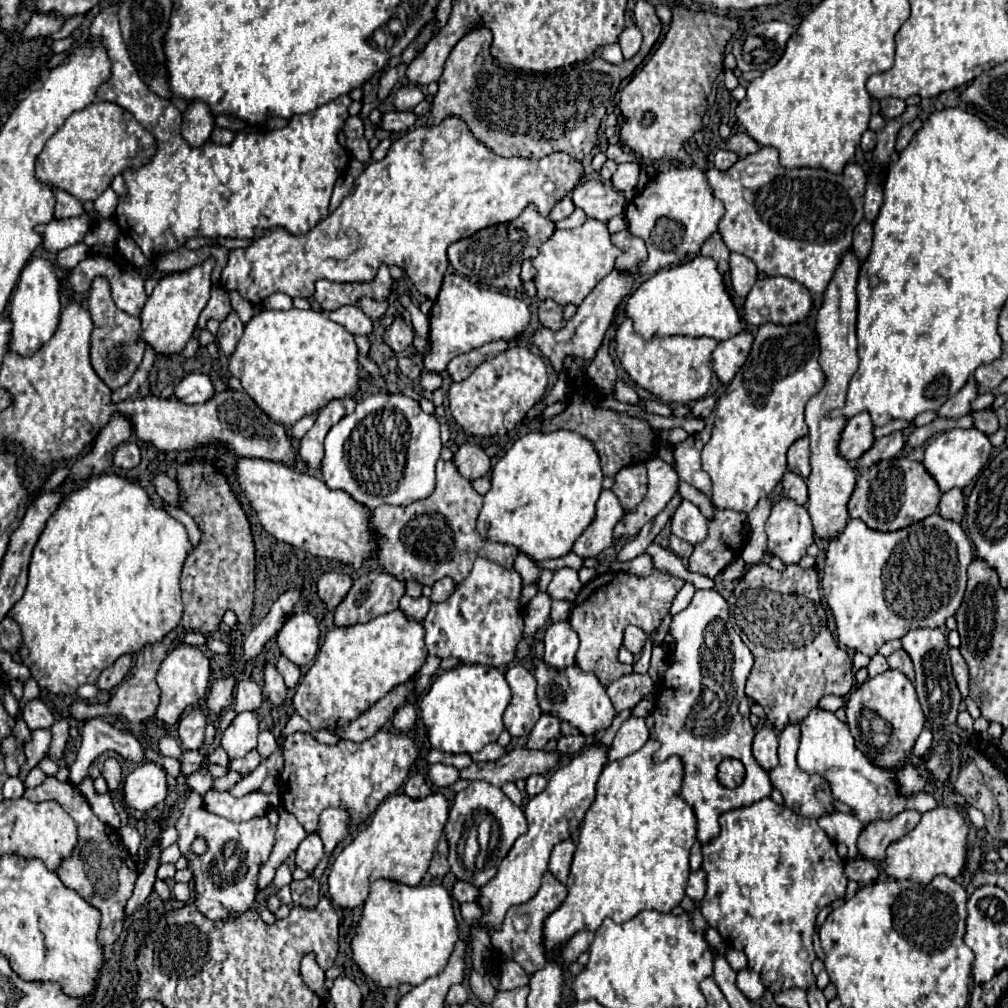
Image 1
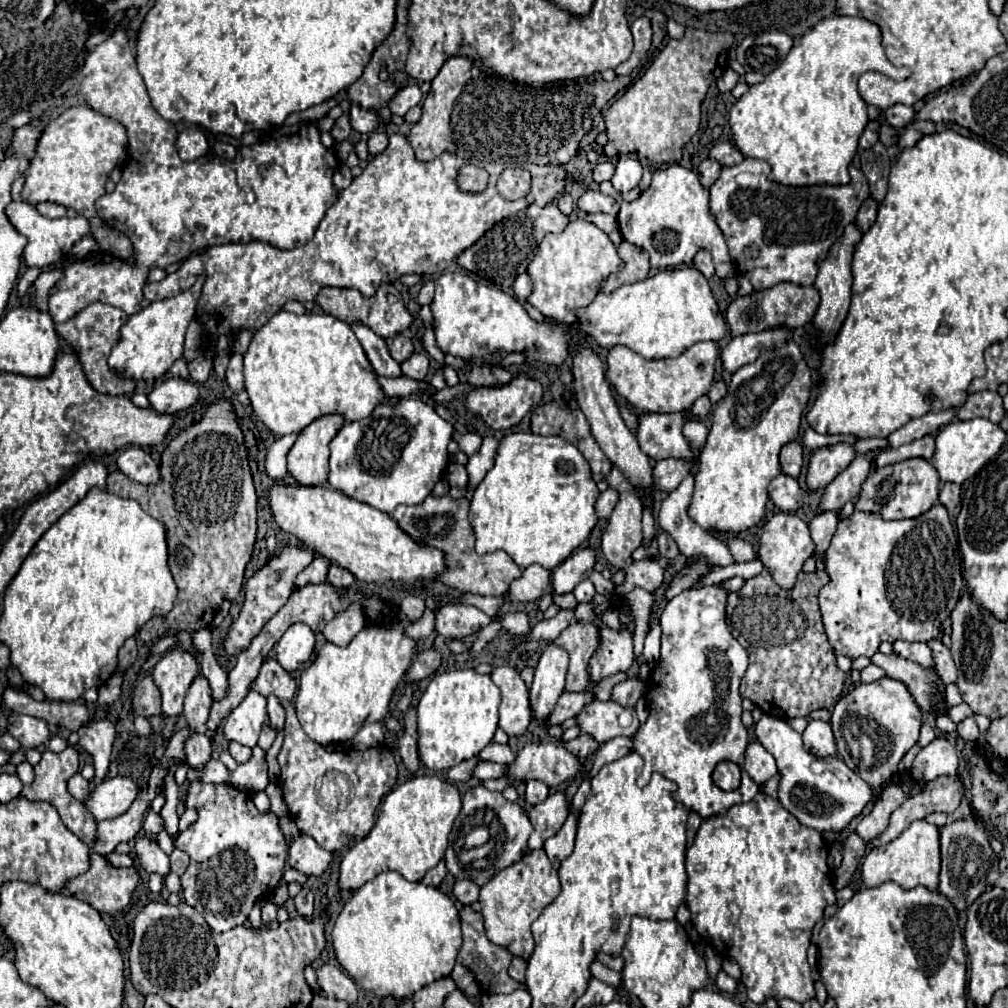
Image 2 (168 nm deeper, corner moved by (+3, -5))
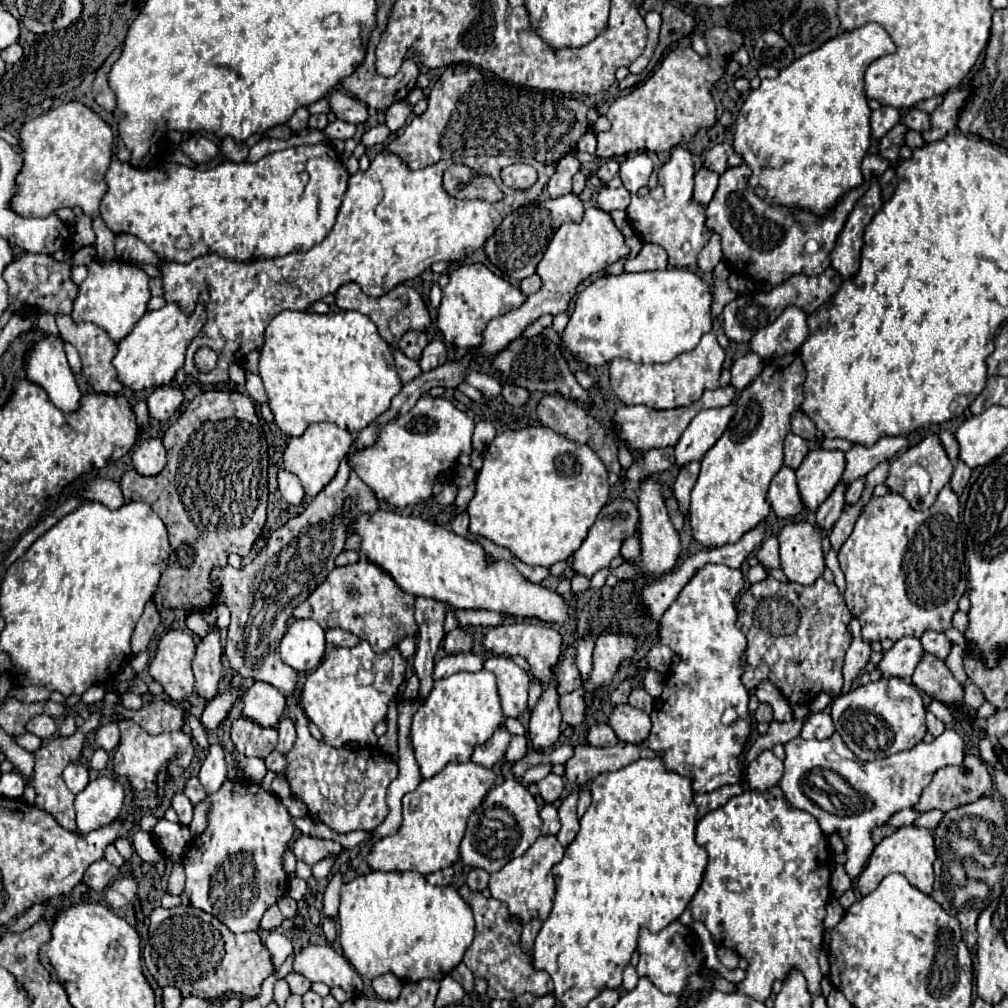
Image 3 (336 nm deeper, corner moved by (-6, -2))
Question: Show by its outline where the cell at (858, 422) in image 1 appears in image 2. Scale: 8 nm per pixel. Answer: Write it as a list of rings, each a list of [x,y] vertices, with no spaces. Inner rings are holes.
[[[837,443],[821,447],[813,453],[807,469],[807,485],[811,489],[827,487],[855,457],[855,447],[849,443]]]

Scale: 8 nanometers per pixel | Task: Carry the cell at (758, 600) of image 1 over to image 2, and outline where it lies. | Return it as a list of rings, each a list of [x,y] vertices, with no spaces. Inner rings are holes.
[[[763,569],[757,577],[747,579],[737,593],[729,593],[727,625],[731,635],[749,653],[749,669],[741,681],[741,695],[767,715],[795,719],[821,707],[831,709],[843,693],[847,675],[835,663],[823,623],[821,619],[815,623],[807,619],[811,609],[817,611],[815,593],[827,581],[825,571],[801,571],[795,587],[783,589],[773,581],[769,571]]]

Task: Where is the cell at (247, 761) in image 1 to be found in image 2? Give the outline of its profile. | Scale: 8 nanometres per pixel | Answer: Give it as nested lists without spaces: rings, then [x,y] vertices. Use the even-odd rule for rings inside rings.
[[[229,743],[229,753],[237,763],[247,763],[251,759],[251,749],[239,743]]]

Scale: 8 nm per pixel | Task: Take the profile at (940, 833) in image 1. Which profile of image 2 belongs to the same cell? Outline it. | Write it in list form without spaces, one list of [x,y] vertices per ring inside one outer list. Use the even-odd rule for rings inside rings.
[[[925,819],[923,821],[913,821],[897,839],[893,839],[891,843],[883,845],[883,847],[877,847],[877,849],[871,849],[863,863],[861,863],[861,879],[867,887],[879,887],[887,881],[893,881],[897,883],[899,887],[903,889],[915,889],[917,885],[925,885],[929,891],[937,891],[937,875],[941,871],[941,841],[939,841],[941,833],[939,833],[939,827],[933,825],[933,823],[927,823]]]

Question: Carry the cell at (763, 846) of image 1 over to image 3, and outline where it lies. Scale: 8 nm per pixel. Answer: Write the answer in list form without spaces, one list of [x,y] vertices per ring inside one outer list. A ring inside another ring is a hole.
[[[778,786],[766,792],[748,790],[700,818],[696,824],[696,842],[706,848],[708,864],[698,892],[690,902],[690,912],[694,920],[710,930],[716,944],[748,960],[746,978],[736,986],[736,992],[764,1002],[772,992],[772,982],[784,980],[790,968],[798,966],[806,976],[810,994],[820,996],[822,972],[818,954],[822,948],[822,920],[830,896],[832,854],[816,818],[804,810],[794,810]]]

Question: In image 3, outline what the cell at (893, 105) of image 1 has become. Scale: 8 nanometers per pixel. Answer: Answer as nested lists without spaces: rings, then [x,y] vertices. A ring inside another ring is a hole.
[[[908,110],[902,118],[902,122],[910,128],[910,130],[916,130],[916,132],[926,132],[930,130],[930,116],[926,112],[920,112],[920,110]]]

